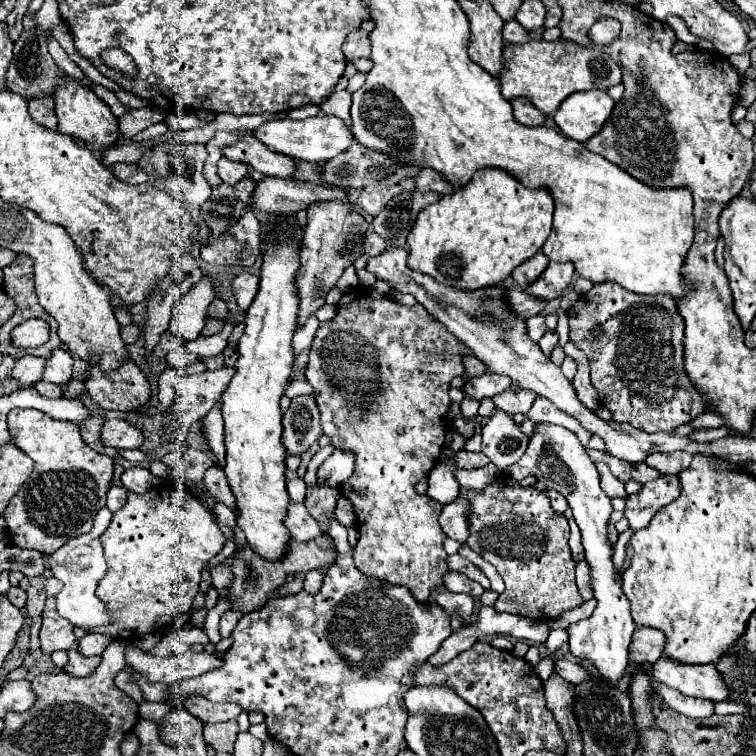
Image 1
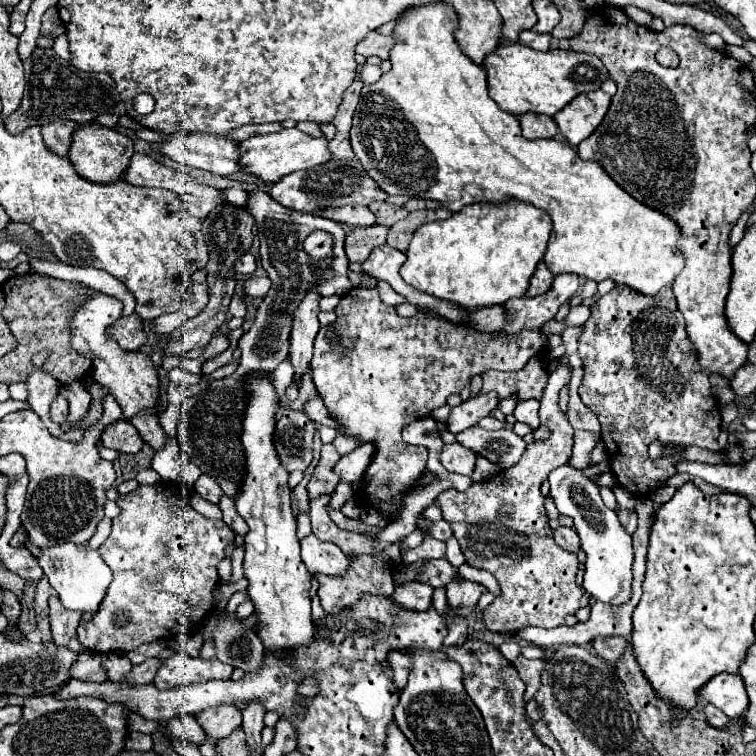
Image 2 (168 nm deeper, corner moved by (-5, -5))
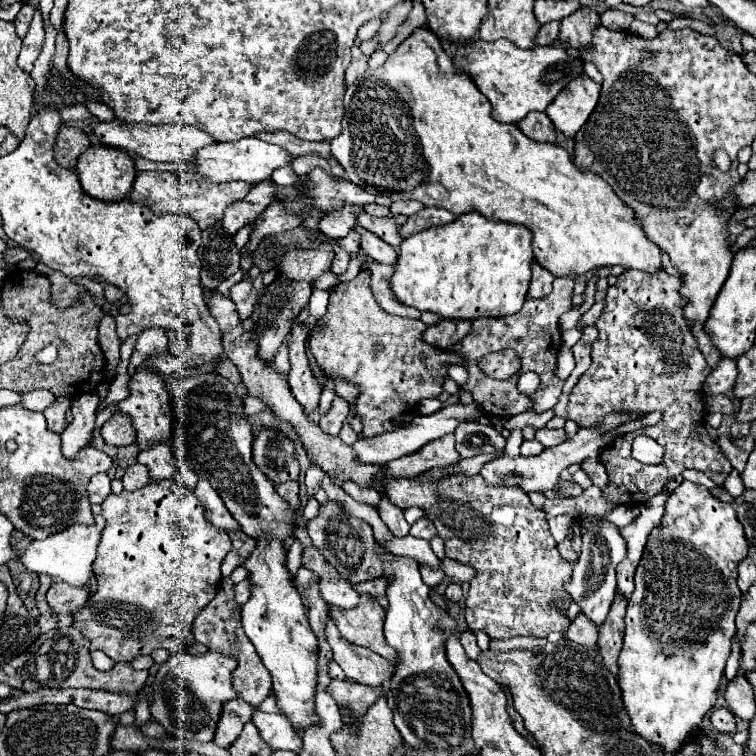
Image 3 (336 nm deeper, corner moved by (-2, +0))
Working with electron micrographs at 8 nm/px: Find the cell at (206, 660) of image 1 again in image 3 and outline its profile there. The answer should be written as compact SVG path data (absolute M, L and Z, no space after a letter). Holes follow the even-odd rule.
M206 652L204 656L172 654L160 666L152 682L152 718L160 722L172 736L212 742L224 704L240 698L240 694L232 688L232 672L236 670L236 666L238 662L234 658L214 652Z

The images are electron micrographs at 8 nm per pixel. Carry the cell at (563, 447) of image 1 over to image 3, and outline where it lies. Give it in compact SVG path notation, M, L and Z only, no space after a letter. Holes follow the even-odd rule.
M580 520L580 532L582 532L582 552L578 562L574 564L570 582L564 584L564 590L572 596L583 614L594 624L601 626L607 618L612 598L616 594L616 566L626 556L626 542L622 542L618 528L608 520L596 520L596 522ZM598 524L602 524L602 528L598 528ZM586 586L596 587L593 591L589 591ZM578 591L584 591L585 595Z

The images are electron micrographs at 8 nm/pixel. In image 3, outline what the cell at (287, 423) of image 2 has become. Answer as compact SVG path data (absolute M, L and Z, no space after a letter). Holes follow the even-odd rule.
M262 430L254 438L252 456L254 464L258 464L260 472L266 474L272 484L298 480L300 468L294 456L294 444L288 438L272 430Z

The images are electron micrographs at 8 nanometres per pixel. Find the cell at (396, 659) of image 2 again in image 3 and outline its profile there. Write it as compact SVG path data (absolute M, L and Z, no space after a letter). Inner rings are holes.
M330 616L326 620L324 634L334 652L334 660L344 670L348 680L354 680L358 684L378 686L394 674L394 666L388 660L370 652L368 648L358 648L350 644L346 638L342 638Z

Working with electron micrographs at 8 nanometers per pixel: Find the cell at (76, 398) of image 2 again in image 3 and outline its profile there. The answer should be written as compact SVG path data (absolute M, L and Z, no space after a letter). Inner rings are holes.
M96 392L74 398L74 402L72 402L74 420L72 420L72 424L68 424L66 432L62 434L62 454L68 460L74 460L76 454L90 444L92 432L94 432L94 420L96 420L94 410L96 410L98 402L100 402L100 398Z

